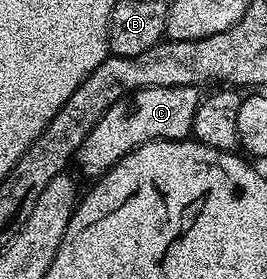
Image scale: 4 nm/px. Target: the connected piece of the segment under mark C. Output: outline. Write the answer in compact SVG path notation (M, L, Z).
M152 87L135 91L131 97L115 101L115 105L111 105L111 109L107 109L107 113L99 117L99 125L91 129L91 133L77 150L76 166L81 166L85 175L100 177L139 145L156 139L190 138L195 109L203 98L202 92L199 92L197 87Z

